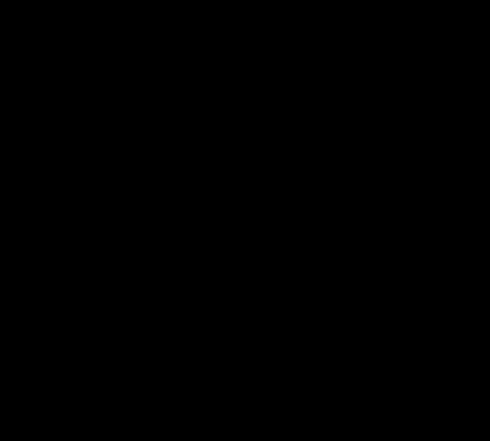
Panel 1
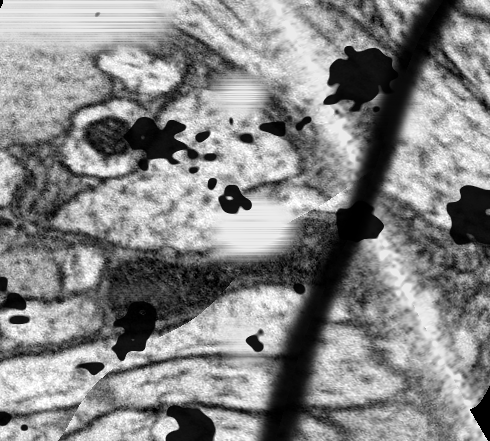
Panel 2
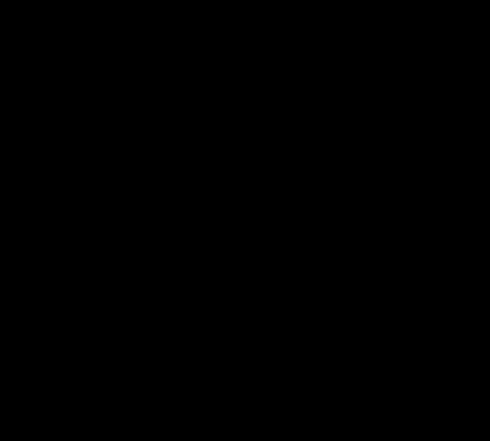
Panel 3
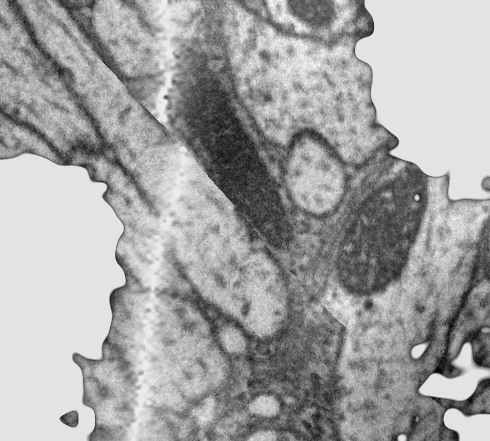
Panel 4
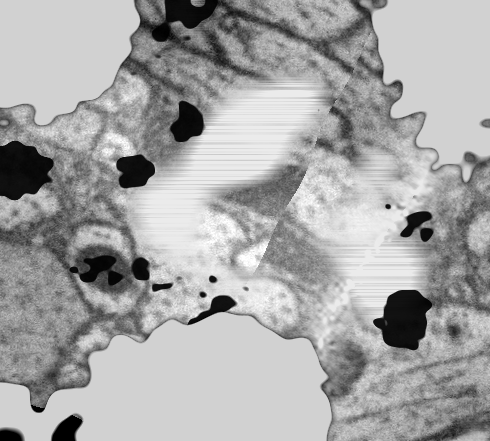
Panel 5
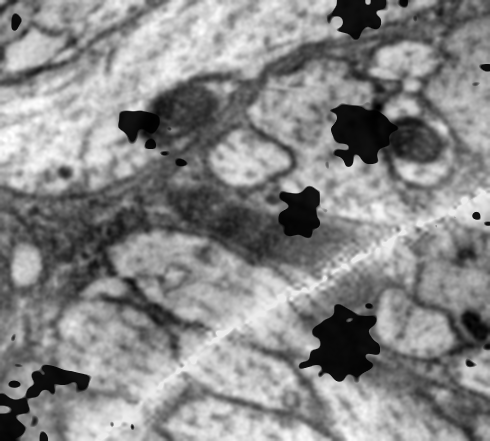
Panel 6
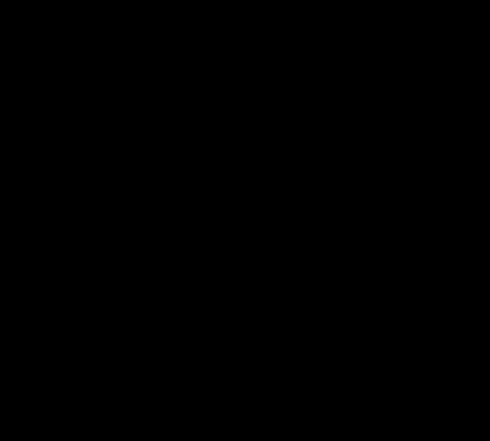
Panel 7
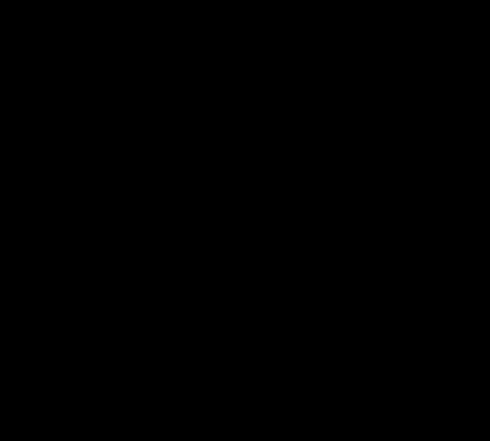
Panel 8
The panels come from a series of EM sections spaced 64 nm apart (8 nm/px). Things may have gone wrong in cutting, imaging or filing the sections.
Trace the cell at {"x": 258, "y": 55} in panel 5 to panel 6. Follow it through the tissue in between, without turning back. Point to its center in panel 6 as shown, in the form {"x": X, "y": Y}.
{"x": 228, "y": 369}

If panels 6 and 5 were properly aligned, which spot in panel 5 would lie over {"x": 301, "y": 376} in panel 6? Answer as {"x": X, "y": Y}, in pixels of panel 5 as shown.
{"x": 232, "y": 57}

